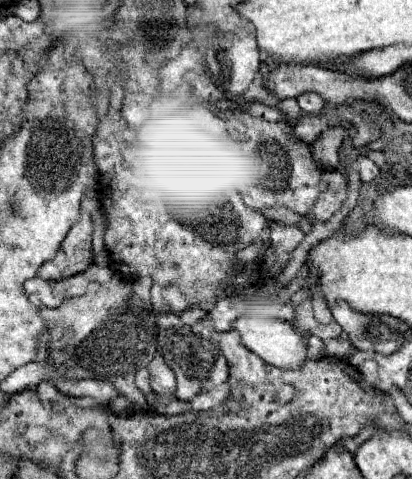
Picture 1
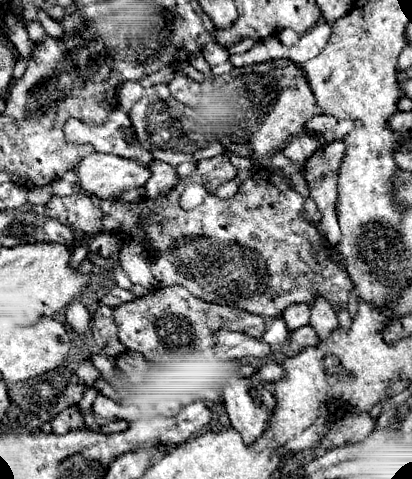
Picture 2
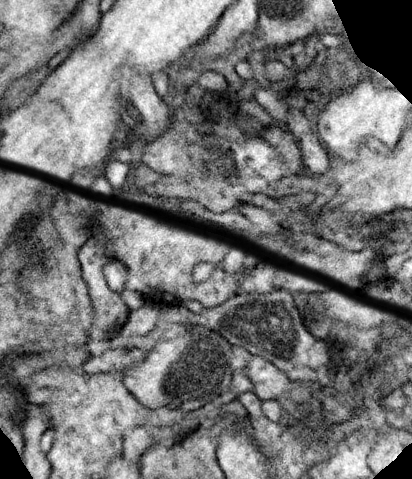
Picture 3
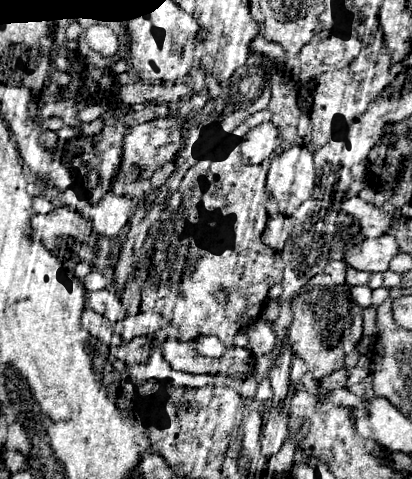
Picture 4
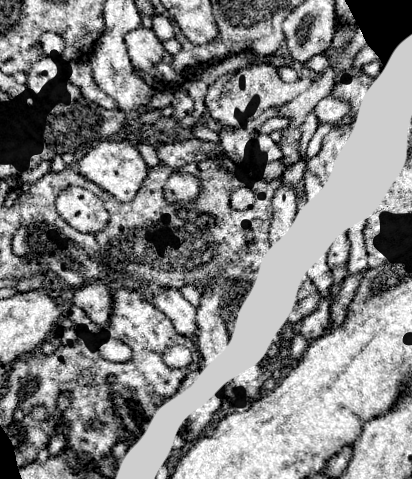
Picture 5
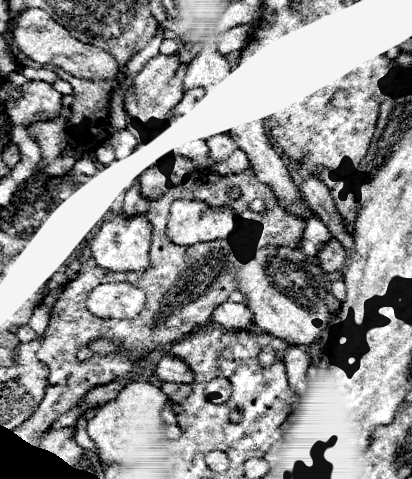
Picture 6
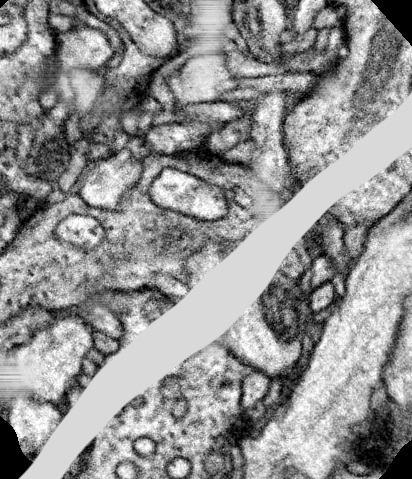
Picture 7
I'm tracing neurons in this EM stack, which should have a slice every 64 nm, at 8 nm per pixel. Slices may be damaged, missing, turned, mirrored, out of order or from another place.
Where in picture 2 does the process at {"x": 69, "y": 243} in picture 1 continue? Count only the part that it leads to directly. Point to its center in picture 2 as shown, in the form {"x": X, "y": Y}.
{"x": 320, "y": 170}

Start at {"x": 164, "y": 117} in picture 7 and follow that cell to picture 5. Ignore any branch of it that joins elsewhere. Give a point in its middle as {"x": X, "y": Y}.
{"x": 235, "y": 143}

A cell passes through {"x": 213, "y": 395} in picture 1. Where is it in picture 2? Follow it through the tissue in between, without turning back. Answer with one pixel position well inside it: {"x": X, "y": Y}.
{"x": 128, "y": 92}

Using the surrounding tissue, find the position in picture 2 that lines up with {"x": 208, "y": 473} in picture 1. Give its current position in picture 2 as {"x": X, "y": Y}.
{"x": 108, "y": 28}

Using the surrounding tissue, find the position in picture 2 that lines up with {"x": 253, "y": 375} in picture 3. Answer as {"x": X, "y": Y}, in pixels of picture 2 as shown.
{"x": 190, "y": 85}

